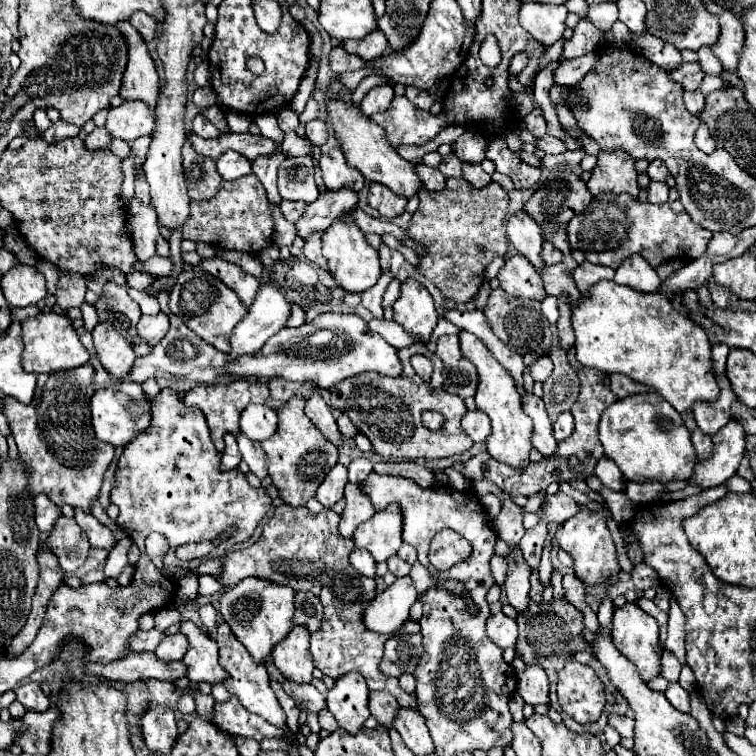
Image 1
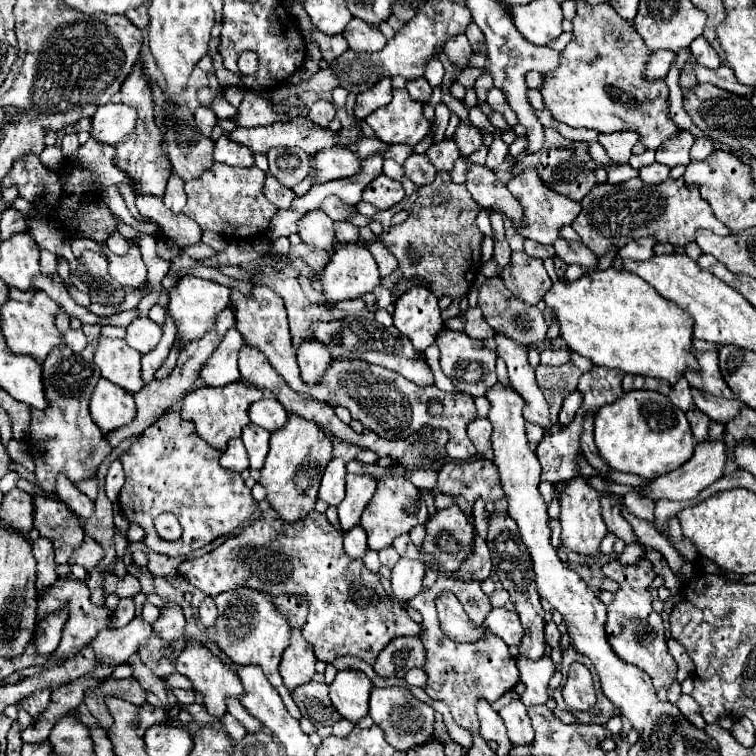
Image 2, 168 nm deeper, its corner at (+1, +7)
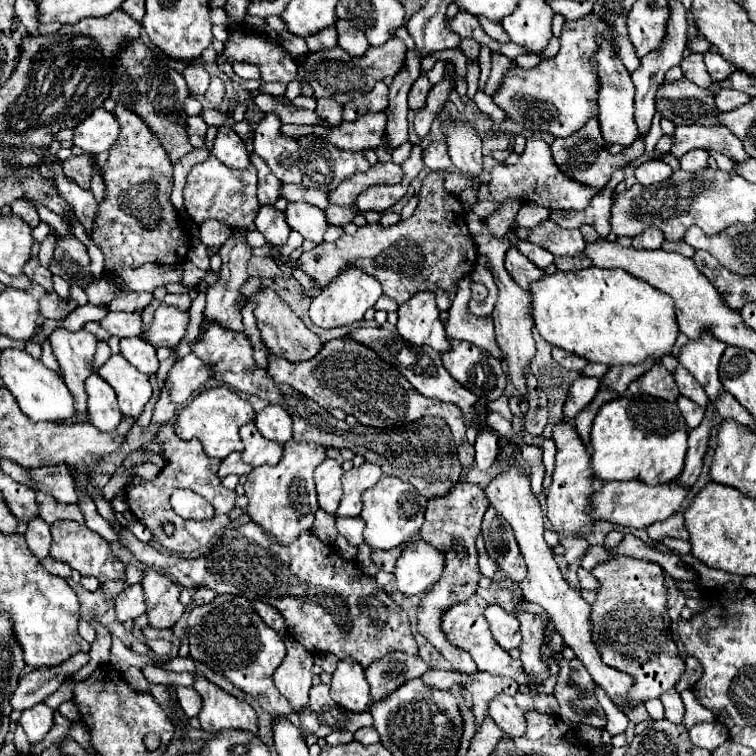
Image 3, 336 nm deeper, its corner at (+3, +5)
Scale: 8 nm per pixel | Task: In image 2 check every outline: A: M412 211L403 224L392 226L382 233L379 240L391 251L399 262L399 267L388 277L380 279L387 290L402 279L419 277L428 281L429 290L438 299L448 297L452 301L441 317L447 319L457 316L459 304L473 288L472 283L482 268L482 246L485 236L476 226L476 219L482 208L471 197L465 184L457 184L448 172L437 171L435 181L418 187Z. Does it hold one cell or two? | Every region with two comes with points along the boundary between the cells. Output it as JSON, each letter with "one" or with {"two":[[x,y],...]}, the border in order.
{"A":"one"}

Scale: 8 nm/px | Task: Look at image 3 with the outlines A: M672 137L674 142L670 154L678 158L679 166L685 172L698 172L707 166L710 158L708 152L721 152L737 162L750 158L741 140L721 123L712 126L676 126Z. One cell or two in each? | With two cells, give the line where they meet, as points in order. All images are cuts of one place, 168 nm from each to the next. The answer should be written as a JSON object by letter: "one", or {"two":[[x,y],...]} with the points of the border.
{"A":{"two":[[707,153],[702,148],[696,147],[683,153],[678,158]]}}

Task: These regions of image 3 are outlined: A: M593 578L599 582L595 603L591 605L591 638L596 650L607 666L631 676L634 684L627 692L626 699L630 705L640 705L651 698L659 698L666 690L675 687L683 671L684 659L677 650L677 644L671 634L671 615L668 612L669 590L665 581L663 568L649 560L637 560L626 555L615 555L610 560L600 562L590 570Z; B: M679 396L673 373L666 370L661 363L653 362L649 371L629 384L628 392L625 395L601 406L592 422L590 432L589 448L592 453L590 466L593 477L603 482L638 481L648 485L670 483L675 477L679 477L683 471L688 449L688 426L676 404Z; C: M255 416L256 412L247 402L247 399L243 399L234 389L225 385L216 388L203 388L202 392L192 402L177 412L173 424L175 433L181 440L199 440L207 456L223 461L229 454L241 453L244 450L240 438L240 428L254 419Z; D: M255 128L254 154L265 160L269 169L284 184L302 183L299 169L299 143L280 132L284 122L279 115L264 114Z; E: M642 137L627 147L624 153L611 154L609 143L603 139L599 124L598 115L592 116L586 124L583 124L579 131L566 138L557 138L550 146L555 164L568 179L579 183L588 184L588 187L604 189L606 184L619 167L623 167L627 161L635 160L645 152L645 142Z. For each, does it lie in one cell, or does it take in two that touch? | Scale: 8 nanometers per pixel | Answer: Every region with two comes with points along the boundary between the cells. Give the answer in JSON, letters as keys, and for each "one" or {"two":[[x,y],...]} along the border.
{"A":"one","B":{"two":[[628,392],[631,394],[642,392],[675,402]]},"C":"one","D":"one","E":"one"}

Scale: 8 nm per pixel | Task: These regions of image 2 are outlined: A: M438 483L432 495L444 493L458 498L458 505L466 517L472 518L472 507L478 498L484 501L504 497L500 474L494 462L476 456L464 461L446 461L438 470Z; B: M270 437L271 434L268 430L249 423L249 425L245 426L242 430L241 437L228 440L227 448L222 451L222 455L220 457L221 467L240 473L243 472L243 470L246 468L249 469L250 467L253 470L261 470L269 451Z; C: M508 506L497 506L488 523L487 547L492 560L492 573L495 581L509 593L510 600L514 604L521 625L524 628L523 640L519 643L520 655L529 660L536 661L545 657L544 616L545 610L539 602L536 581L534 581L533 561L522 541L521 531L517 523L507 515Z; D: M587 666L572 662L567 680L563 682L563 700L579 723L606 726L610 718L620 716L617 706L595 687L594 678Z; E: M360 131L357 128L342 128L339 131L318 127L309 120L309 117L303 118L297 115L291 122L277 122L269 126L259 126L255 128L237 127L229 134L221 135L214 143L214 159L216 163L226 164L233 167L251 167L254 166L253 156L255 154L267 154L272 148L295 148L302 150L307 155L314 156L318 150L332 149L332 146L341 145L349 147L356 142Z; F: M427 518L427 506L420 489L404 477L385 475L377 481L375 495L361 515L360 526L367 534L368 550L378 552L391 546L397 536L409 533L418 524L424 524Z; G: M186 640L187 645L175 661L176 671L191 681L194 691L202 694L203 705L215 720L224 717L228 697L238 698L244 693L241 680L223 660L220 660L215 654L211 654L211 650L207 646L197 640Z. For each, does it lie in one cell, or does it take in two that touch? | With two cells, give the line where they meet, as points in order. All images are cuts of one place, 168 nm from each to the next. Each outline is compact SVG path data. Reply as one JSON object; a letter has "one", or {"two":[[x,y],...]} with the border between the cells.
{"A":"one","B":{"two":[[240,437],[246,452],[250,466]]},"C":"one","D":{"two":[[596,693],[596,702],[592,708],[583,711],[572,711]]},"E":{"two":[[225,135],[245,145],[254,154]]},"F":"one","G":"one"}

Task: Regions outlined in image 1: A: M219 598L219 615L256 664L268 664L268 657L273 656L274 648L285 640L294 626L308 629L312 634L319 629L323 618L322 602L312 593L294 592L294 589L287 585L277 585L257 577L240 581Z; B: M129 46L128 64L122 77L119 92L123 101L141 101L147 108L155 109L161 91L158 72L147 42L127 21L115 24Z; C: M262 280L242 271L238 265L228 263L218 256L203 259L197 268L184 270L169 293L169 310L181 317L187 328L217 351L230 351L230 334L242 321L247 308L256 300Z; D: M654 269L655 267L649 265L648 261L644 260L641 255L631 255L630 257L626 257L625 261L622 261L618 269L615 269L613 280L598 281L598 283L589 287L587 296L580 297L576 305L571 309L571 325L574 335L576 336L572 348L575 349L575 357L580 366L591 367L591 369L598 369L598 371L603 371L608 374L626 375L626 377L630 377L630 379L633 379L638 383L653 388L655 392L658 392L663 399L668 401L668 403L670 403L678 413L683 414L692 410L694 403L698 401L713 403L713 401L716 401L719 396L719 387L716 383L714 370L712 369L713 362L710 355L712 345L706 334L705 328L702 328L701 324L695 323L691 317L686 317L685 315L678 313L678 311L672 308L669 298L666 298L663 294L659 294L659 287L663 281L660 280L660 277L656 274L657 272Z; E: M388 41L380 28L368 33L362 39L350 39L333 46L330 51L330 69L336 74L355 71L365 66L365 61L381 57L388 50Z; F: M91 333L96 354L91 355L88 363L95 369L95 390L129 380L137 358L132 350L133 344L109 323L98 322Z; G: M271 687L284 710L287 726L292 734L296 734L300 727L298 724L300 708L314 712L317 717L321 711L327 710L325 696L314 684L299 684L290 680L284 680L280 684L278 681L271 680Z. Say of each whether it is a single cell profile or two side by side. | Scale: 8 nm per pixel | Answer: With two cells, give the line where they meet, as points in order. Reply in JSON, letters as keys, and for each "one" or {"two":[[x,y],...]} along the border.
{"A":{"two":[[295,592],[293,596],[294,609],[291,617],[294,625]]},"B":"one","C":{"two":[[198,267],[217,277],[237,296],[246,308]]},"D":{"two":[[613,280],[620,284],[626,284],[635,290],[658,292]]},"E":{"two":[[341,43],[345,50],[357,54],[364,61]]},"F":{"two":[[96,353],[101,366],[115,381]]},"G":{"two":[[281,683],[284,691],[299,708]]}}

